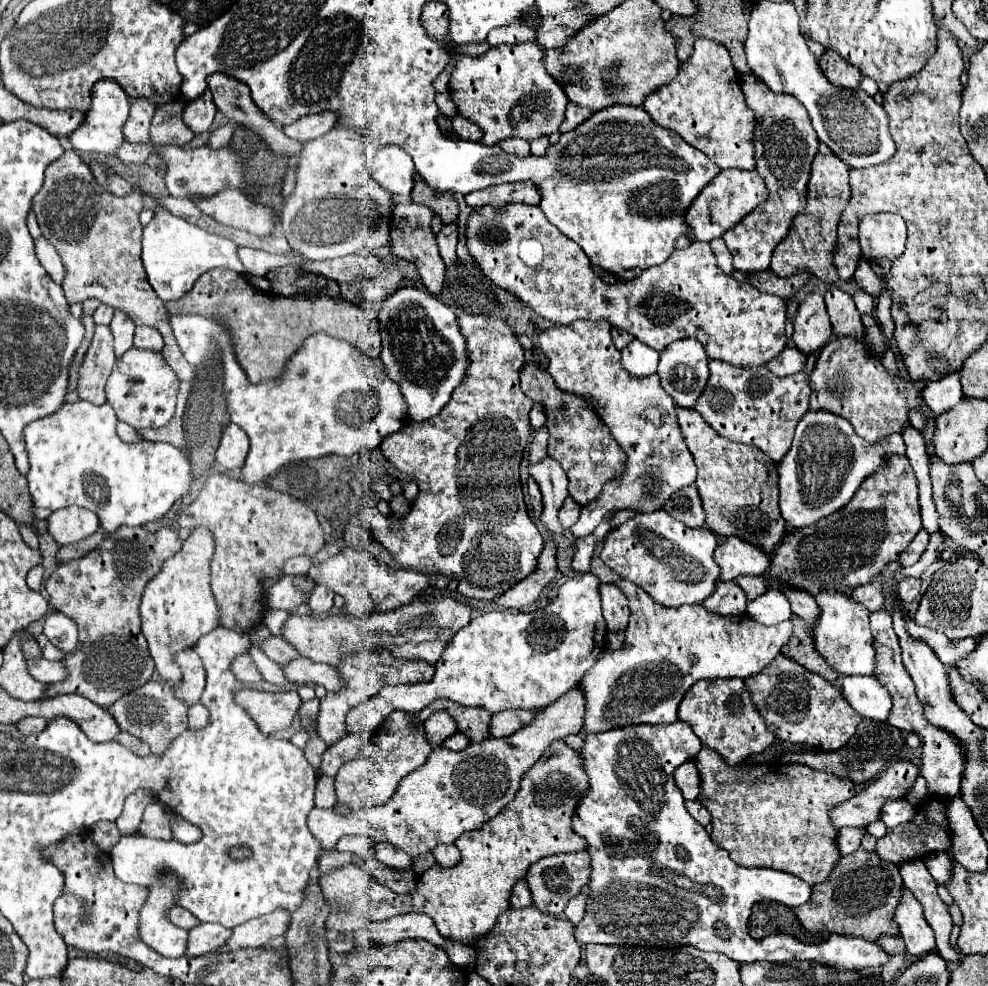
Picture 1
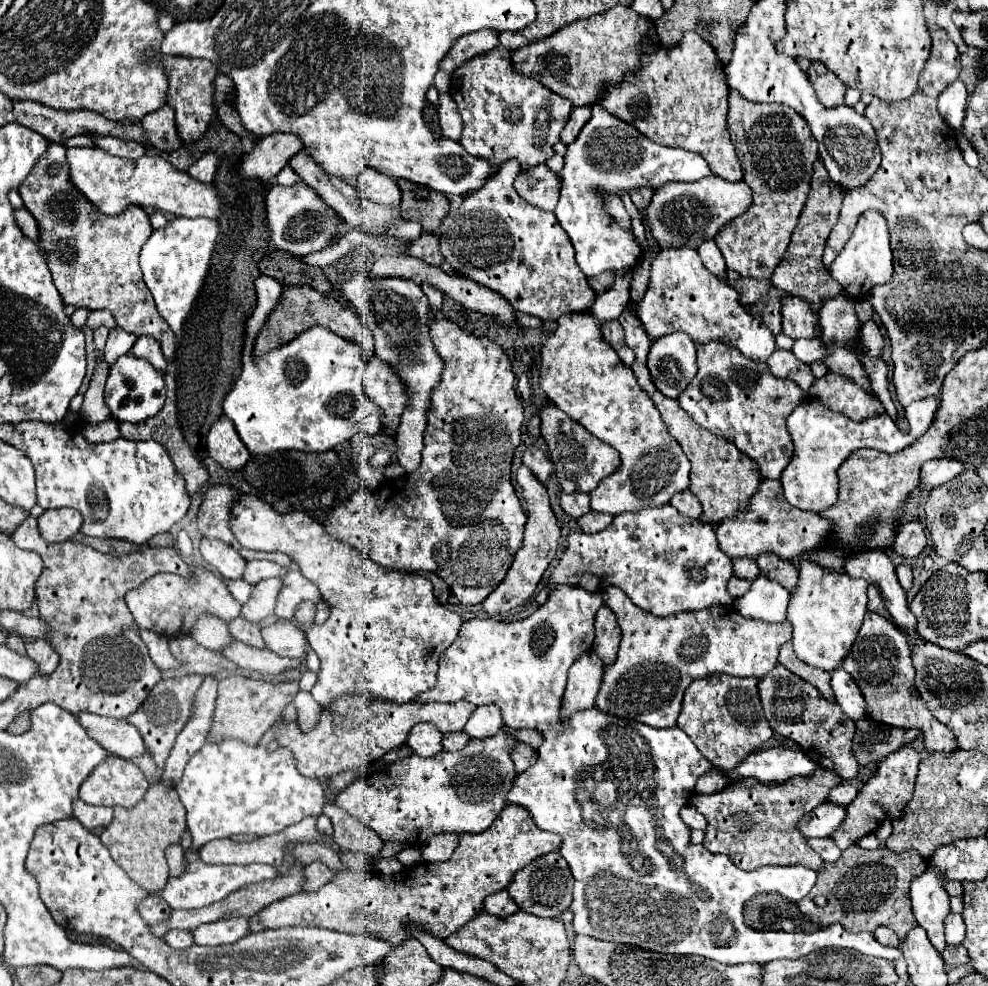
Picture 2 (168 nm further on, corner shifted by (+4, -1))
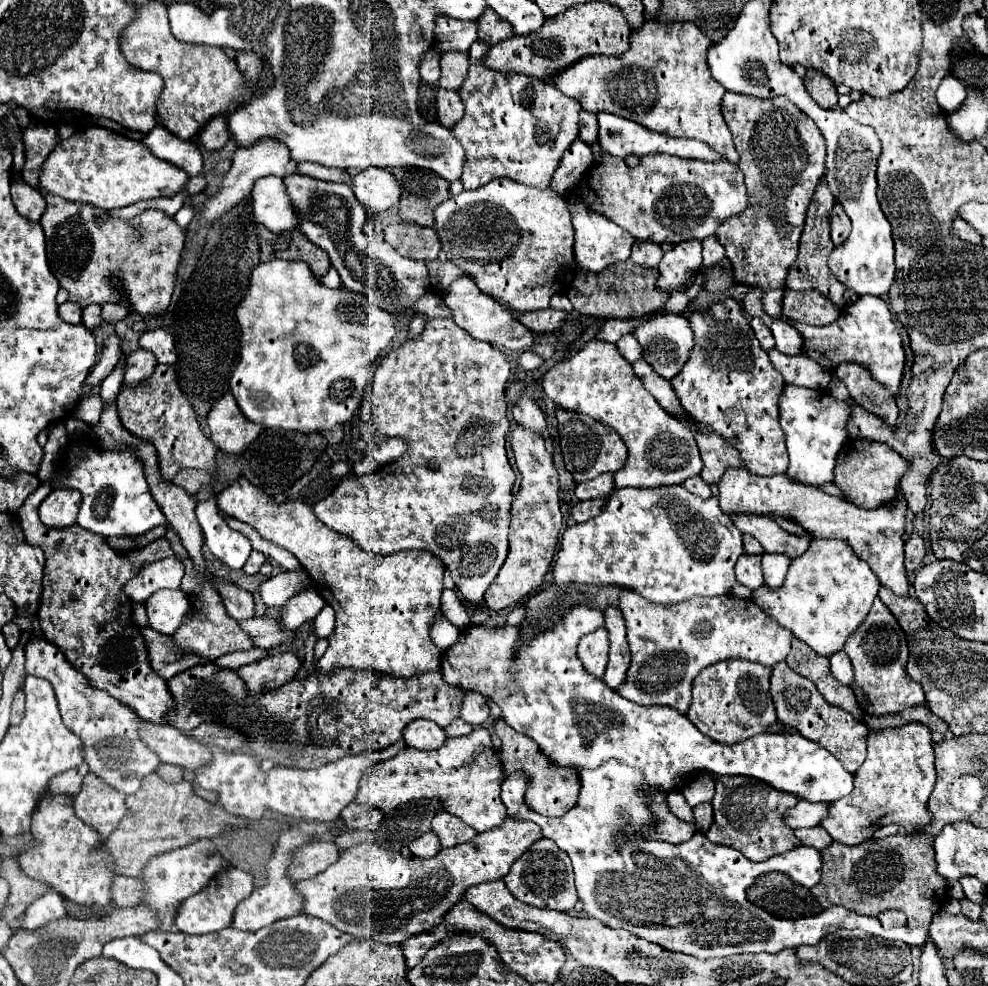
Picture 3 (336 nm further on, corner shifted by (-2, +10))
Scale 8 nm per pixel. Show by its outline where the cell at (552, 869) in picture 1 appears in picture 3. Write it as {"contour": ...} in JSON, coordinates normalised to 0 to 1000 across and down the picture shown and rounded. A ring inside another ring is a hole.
{"contour":[[[555,851],[543,853],[514,883],[510,889],[512,900],[516,906],[534,918],[540,920],[555,920],[563,924],[577,924],[581,922],[585,910],[583,910],[583,900],[581,900],[581,885],[579,885],[579,875],[575,873],[575,867]]]}

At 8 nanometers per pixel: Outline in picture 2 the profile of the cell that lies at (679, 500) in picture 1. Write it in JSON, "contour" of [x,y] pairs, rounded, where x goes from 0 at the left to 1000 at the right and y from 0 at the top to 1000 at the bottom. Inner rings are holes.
{"contour":[[[692,497],[692,499],[686,499],[678,511],[682,515],[686,515],[686,519],[690,519],[692,523],[698,523],[698,525],[709,525],[711,523],[711,511],[706,509],[706,505],[698,499],[698,497]]]}

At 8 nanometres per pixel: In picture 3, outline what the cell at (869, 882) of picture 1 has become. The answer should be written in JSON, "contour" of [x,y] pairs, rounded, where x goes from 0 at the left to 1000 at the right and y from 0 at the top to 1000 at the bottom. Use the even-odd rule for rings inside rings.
{"contour":[[[903,847],[897,851],[879,851],[870,857],[852,857],[844,853],[830,865],[832,891],[820,906],[834,922],[852,918],[870,928],[889,928],[899,922],[909,922],[917,926],[919,940],[939,940],[945,926],[955,918],[957,894],[947,885],[941,847]]]}

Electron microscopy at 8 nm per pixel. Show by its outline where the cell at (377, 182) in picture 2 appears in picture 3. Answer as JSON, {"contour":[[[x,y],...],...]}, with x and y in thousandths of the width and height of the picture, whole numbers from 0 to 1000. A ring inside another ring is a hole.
{"contour":[[[372,169],[364,173],[356,184],[356,192],[362,204],[377,214],[391,214],[405,202],[405,188],[401,180],[397,180],[395,171],[387,169]]]}

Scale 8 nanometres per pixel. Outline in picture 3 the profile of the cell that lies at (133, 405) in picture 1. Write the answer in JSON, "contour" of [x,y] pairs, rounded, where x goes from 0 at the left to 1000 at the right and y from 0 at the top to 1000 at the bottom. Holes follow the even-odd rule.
{"contour":[[[138,354],[132,360],[128,360],[128,372],[126,372],[126,392],[138,392],[144,390],[146,386],[150,386],[150,382],[154,382],[156,374],[158,374],[160,366],[154,358],[150,358],[148,354]]]}

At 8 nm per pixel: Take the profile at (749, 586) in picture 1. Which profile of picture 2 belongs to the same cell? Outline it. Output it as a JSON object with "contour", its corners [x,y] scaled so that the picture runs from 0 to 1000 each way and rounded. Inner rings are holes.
{"contour":[[[755,564],[755,566],[745,566],[745,568],[743,568],[743,582],[745,582],[747,586],[763,588],[763,586],[769,582],[769,578],[767,578],[765,568]]]}

